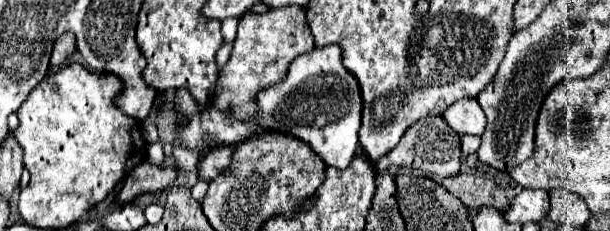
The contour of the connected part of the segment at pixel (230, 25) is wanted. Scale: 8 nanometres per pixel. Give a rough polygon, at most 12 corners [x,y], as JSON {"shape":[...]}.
{"shape":[[237,19],[222,21],[225,43],[233,43],[237,35]]}

